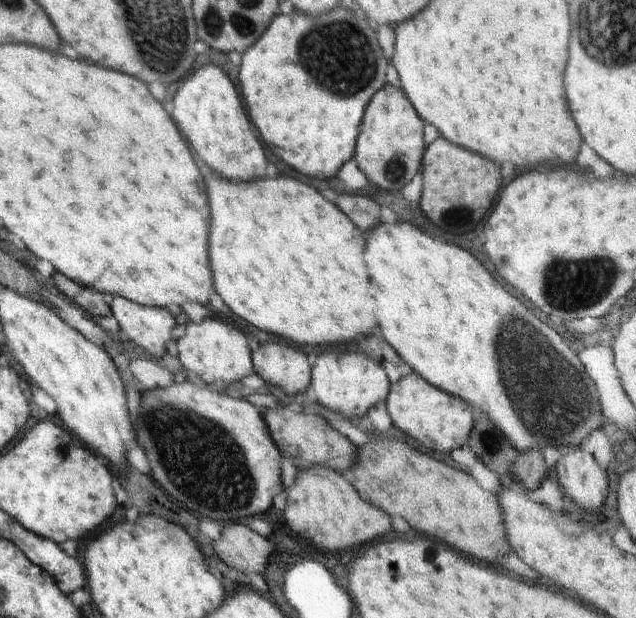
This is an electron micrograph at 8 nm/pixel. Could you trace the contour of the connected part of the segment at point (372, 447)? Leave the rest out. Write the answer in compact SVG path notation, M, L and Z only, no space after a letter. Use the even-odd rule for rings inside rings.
M374 437L360 449L360 455L364 457L358 457L347 475L362 499L382 509L390 509L390 515L402 515L410 527L422 533L428 531L440 541L476 559L494 561L498 555L508 553L510 547L504 537L502 509L496 503L498 497L482 489L468 473L458 471L398 439Z

